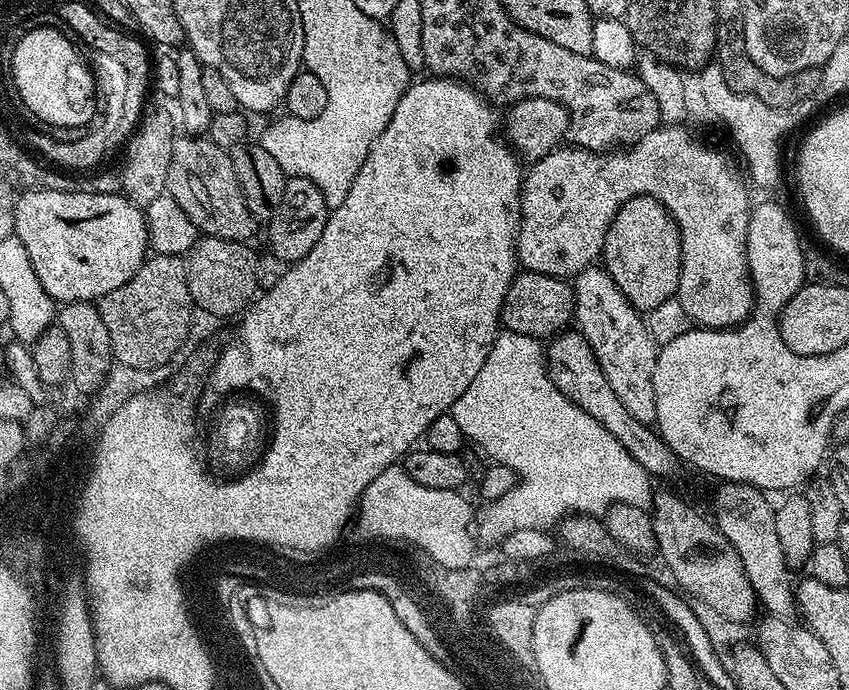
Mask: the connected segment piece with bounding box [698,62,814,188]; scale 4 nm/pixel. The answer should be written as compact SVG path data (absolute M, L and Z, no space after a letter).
M709 62L699 69L700 96L704 104L721 120L728 124L728 132L736 143L738 151L744 155L748 163L747 175L752 175L751 183L760 188L772 188L784 176L784 139L807 118L814 106L812 100L803 100L789 108L766 106L766 102L754 98L750 94L735 92L728 85L722 74L719 63Z

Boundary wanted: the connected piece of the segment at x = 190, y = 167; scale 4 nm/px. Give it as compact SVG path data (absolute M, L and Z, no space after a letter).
M184 134L174 142L166 192L178 206L182 206L182 210L186 210L197 233L248 242L258 228L258 221L252 217L242 198L227 151L214 146L214 142L203 135Z

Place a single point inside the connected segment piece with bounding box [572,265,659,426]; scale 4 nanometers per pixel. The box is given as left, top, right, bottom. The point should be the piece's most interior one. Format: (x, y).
(618, 334)

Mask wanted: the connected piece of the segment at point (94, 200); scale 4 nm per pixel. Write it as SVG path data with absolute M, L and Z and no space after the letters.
M38 189L21 191L16 197L17 240L22 242L28 255L28 266L34 268L42 290L50 298L64 304L75 300L99 301L100 297L118 290L144 265L149 255L148 223L144 221L143 211L130 205L123 198L113 199L110 193L74 193L58 190Z

